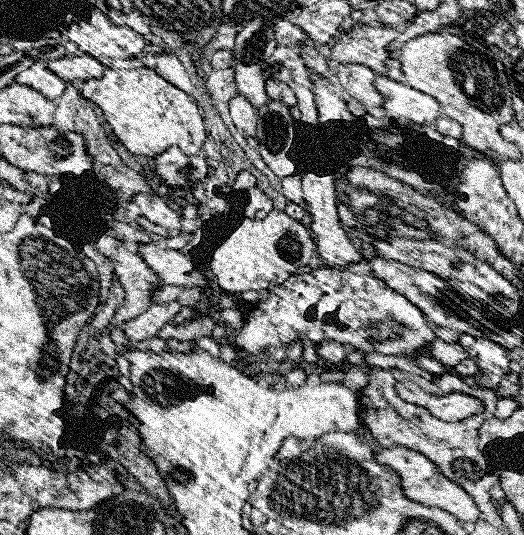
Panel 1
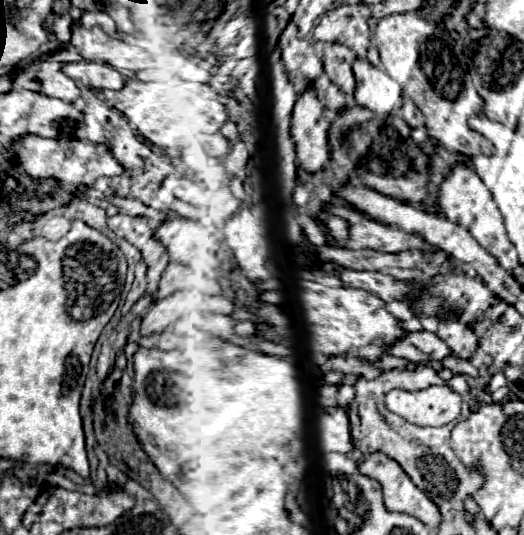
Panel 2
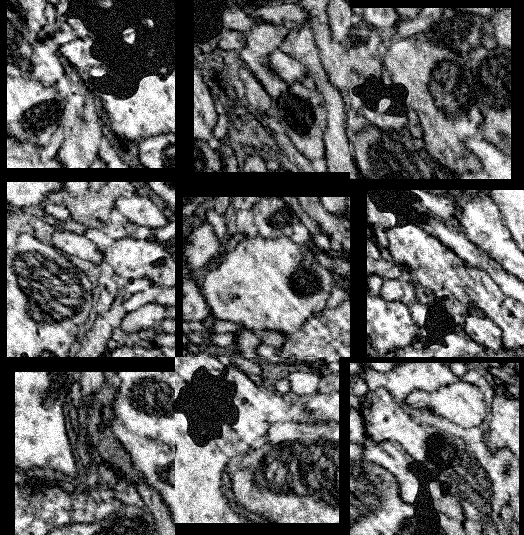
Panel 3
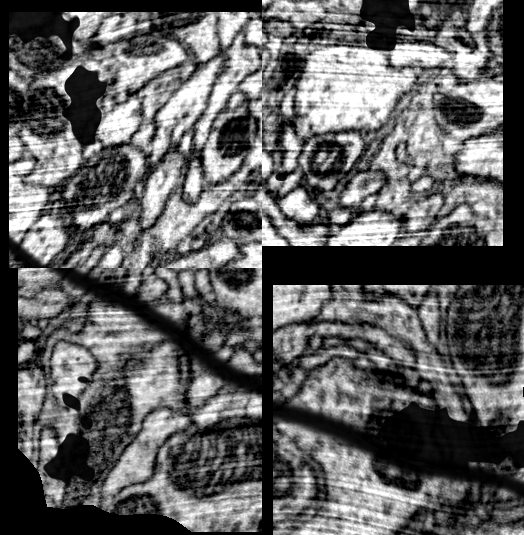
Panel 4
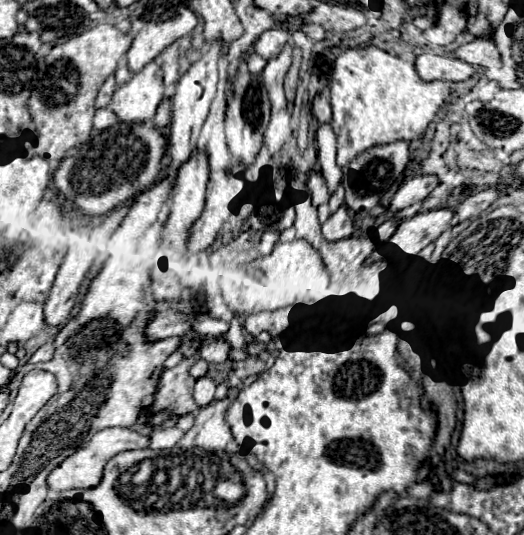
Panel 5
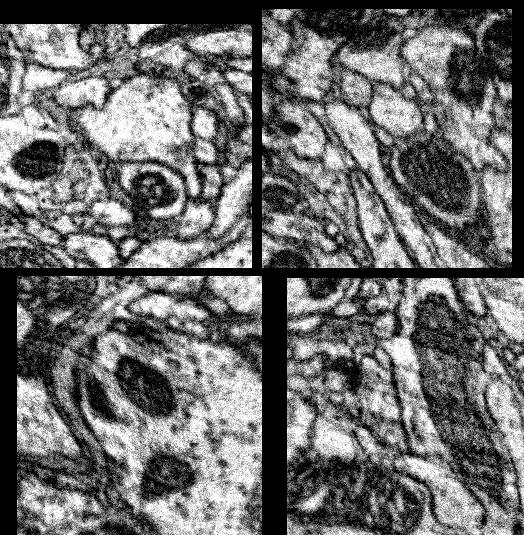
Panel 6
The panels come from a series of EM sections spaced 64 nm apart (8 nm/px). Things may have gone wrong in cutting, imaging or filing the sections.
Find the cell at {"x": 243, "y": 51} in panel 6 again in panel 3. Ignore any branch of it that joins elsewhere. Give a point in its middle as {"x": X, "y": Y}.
{"x": 293, "y": 15}

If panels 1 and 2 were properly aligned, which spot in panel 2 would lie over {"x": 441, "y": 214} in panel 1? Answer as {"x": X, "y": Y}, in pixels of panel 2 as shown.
{"x": 411, "y": 218}

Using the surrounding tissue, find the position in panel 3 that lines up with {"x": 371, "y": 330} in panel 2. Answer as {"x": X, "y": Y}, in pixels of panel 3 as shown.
{"x": 405, "y": 340}

